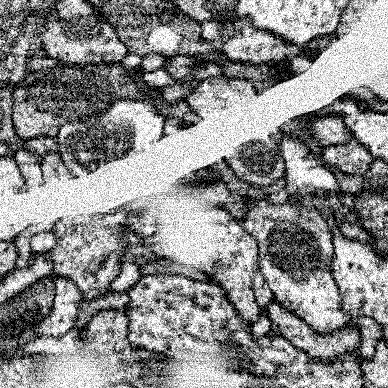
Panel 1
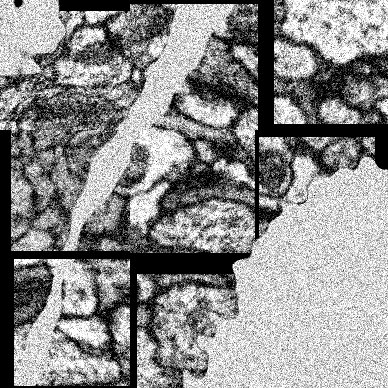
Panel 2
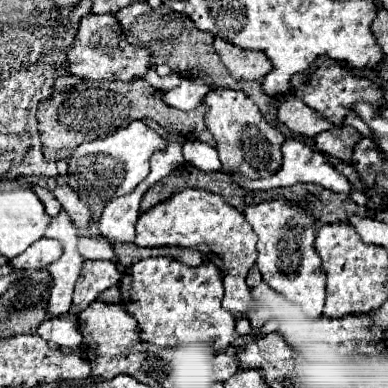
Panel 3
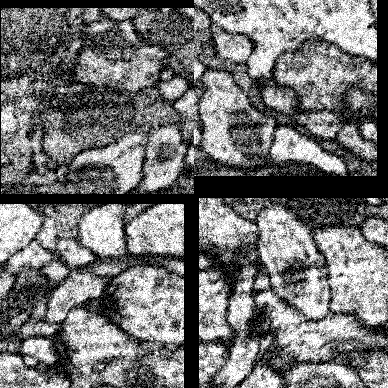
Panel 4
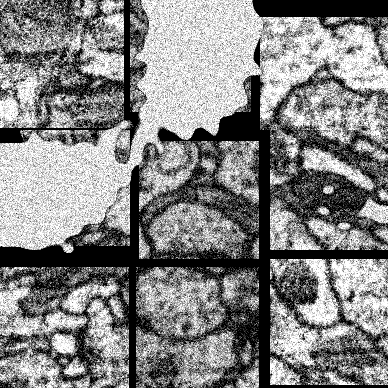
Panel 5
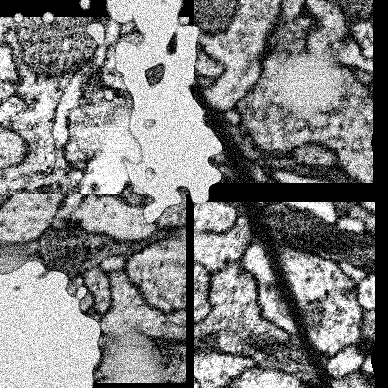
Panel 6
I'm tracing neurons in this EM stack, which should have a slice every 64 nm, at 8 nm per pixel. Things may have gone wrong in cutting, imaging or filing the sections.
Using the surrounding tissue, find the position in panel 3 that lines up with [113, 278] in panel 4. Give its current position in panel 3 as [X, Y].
[128, 269]

